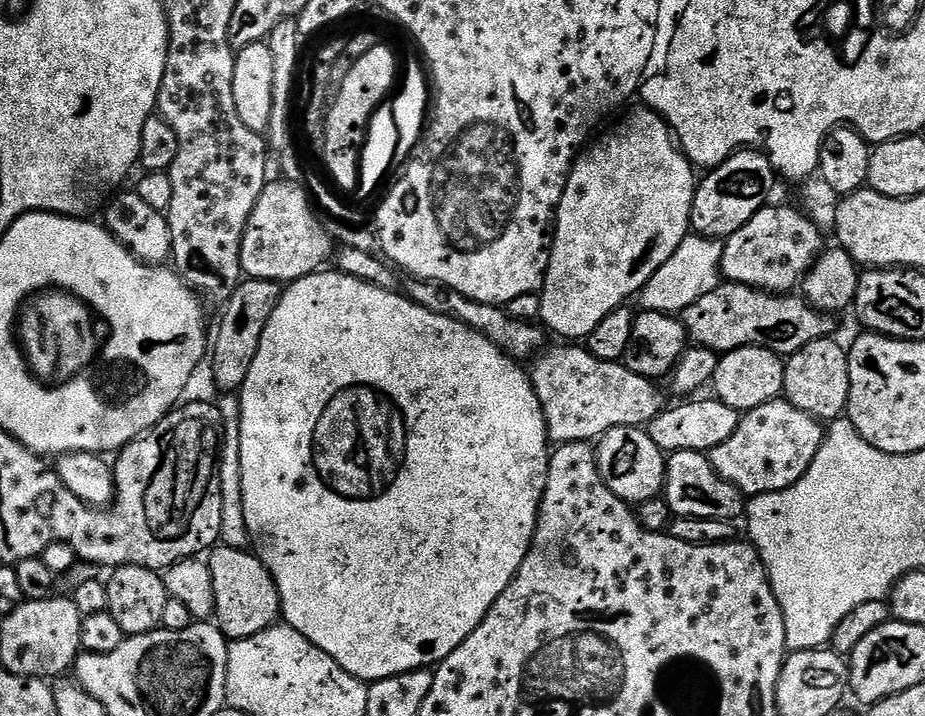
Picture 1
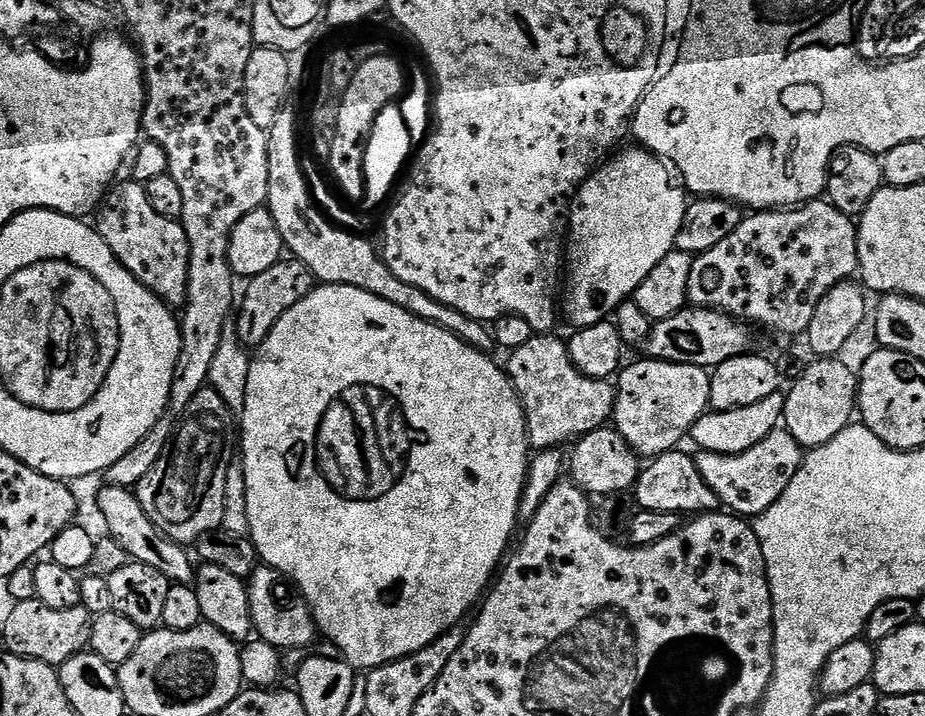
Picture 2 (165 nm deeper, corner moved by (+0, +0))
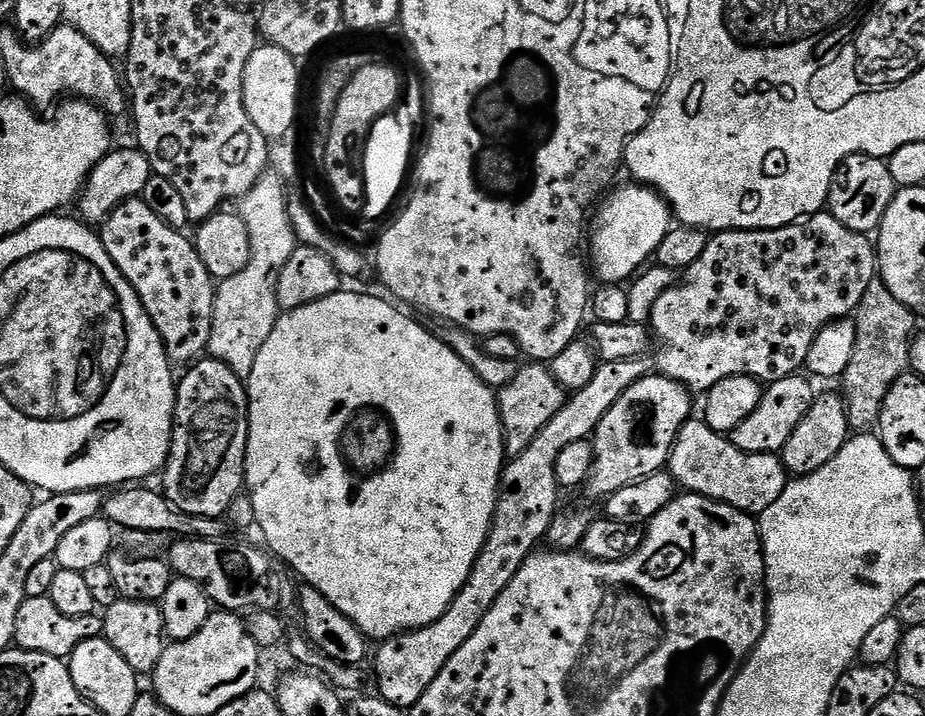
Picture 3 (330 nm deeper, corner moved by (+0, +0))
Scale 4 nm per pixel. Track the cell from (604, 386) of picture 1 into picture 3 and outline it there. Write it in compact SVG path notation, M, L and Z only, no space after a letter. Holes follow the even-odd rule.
M528 362L520 367L514 382L499 389L498 403L500 421L504 427L504 451L509 457L522 454L534 438L538 438L538 430L562 410L566 393L562 385L554 378L551 367L544 362Z

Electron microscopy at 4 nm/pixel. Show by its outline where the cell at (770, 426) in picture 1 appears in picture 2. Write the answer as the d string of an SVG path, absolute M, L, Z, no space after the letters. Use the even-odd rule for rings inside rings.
M777 430L762 438L758 446L742 454L727 456L697 451L694 459L702 478L706 478L706 486L718 494L721 505L729 513L741 518L755 518L774 506L778 498L782 498L782 490L786 490L794 474L798 474L805 455L805 449L800 447L800 443L787 430Z

